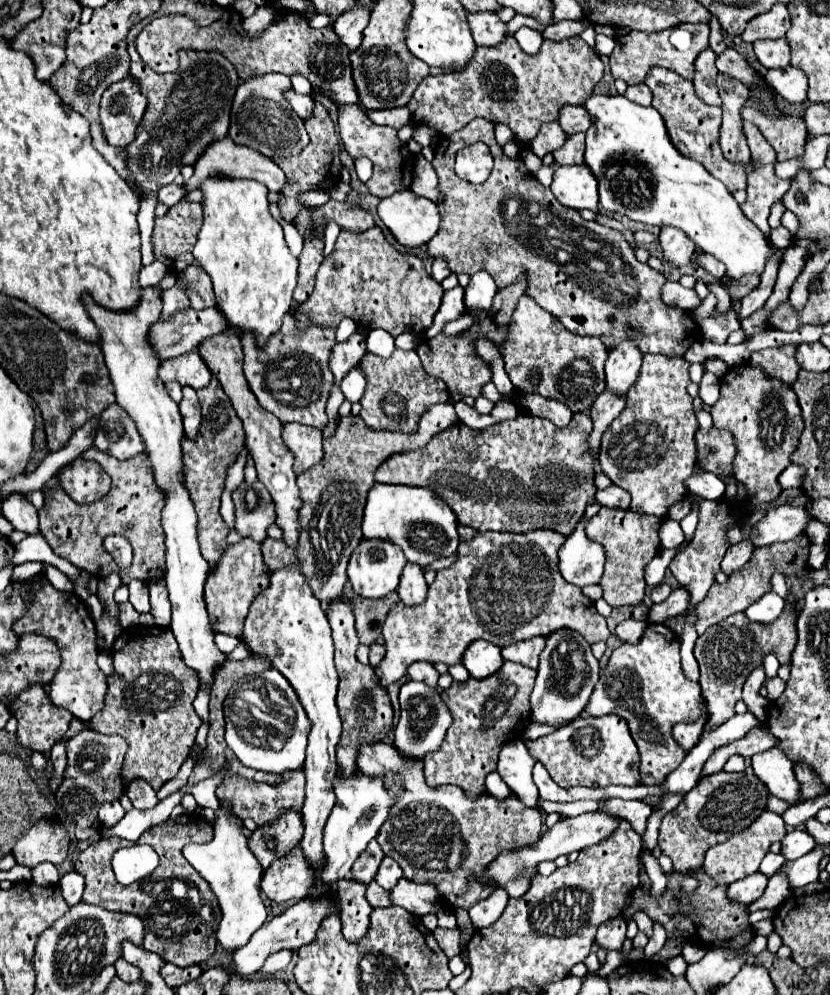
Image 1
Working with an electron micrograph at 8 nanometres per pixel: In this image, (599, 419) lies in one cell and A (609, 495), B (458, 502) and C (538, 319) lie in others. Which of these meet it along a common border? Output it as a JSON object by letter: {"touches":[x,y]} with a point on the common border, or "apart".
{"A":"apart","B":{"touches":[587,437]},"C":{"touches":[597,397]}}

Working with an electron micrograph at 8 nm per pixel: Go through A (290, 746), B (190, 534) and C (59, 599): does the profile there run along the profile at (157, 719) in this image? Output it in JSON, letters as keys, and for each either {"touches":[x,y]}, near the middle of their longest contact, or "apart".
{"A":"apart","B":{"touches":[182,656]},"C":{"touches":[104,701]}}

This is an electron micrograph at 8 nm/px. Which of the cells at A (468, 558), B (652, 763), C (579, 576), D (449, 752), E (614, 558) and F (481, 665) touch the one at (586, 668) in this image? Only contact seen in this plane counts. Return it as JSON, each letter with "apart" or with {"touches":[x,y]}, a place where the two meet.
{"A":{"touches":[573,631]},"B":{"touches":[591,693]},"C":"apart","D":{"touches":[530,695]},"E":"apart","F":"apart"}

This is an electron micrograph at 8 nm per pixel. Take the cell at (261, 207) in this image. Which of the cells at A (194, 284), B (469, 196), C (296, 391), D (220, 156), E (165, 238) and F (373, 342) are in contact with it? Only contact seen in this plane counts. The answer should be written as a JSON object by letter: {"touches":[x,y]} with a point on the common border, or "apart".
{"A":{"touches":[211,281]},"B":"apart","C":{"touches":[272,333]},"D":{"touches":[236,177]},"E":{"touches":[197,233]},"F":"apart"}

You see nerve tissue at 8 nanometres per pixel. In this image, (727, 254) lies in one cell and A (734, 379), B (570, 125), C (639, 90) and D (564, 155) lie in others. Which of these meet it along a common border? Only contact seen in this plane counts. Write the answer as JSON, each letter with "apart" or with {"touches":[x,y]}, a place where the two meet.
{"A":"apart","B":{"touches":[590,117]},"C":{"touches":[635,102]},"D":{"touches":[584,147]}}

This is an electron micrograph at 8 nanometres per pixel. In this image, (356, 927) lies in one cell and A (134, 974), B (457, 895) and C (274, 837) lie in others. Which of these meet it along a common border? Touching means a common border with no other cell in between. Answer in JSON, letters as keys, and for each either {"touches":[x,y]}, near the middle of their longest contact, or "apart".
{"A":"apart","B":"apart","C":"apart"}

